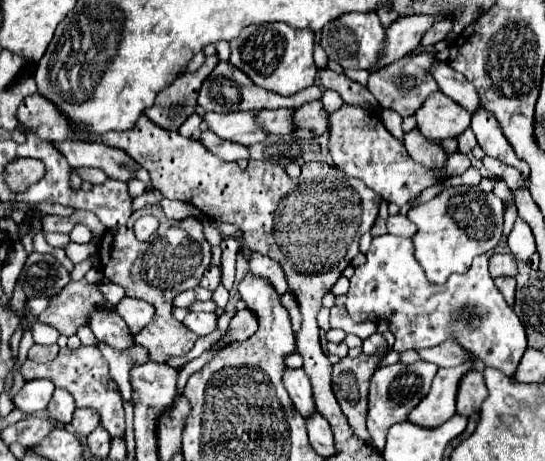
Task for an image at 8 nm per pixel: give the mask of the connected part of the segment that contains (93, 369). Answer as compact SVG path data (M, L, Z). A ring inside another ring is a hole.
M81 345L79 349L61 349L59 355L49 363L35 363L29 359L23 365L23 377L25 377L25 381L49 379L55 387L67 389L75 399L75 407L91 407L99 413L101 425L109 431L111 437L125 437L121 393L119 393L117 383L109 375L107 361L103 359L103 355L99 353L97 347Z

